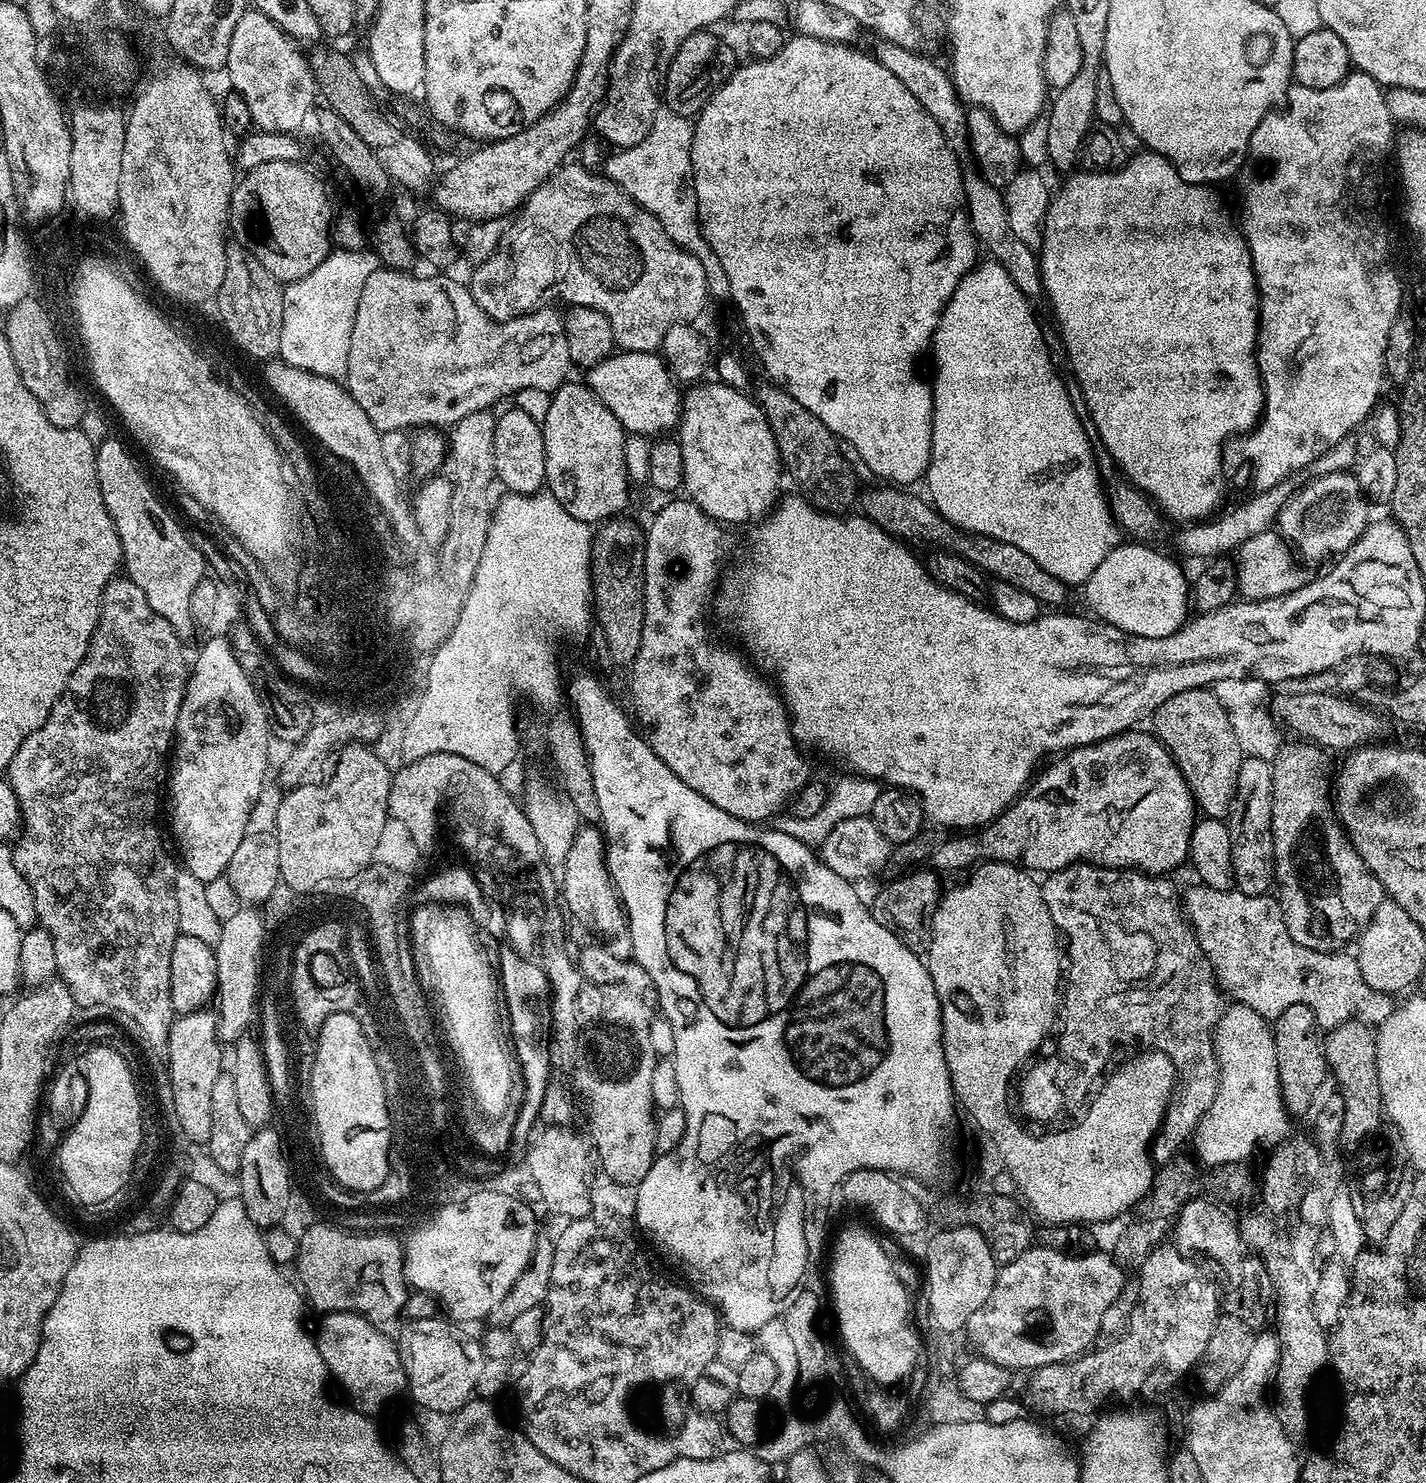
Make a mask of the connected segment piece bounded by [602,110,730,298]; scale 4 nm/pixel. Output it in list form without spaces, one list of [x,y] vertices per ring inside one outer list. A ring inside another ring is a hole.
[[[661,110],[652,119],[650,130],[638,150],[620,150],[605,162],[603,175],[607,176],[623,190],[627,196],[646,209],[666,230],[666,234],[680,248],[684,248],[706,270],[708,295],[727,297],[730,282],[718,254],[706,242],[704,232],[700,229],[700,217],[696,207],[696,191],[692,185],[692,130],[694,124],[689,117],[679,116],[676,112]]]

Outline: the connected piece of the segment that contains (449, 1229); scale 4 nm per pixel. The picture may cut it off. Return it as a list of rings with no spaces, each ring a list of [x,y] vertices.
[[[485,1193],[473,1196],[463,1206],[456,1204],[448,1208],[438,1218],[434,1218],[431,1227],[425,1228],[415,1239],[404,1255],[404,1279],[417,1292],[432,1297],[449,1312],[447,1315],[456,1320],[480,1320],[491,1317],[492,1311],[510,1294],[514,1282],[524,1273],[524,1267],[532,1256],[532,1247],[536,1244],[536,1216],[532,1213],[532,1204],[515,1202],[505,1196]]]

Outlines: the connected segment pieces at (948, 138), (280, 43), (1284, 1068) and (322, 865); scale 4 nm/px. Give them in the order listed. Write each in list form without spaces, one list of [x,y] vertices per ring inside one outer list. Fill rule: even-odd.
[[[884,37],[875,39],[874,42],[872,55],[875,60],[894,74],[906,86],[906,90],[921,102],[926,112],[942,130],[948,148],[957,156],[962,156],[964,152],[966,154],[969,147],[967,109],[957,94],[947,69],[945,67],[942,69],[934,61],[918,55],[921,53],[908,47],[898,46],[897,43],[890,42]]]
[[[258,9],[244,12],[234,26],[226,73],[244,98],[254,126],[263,132],[295,133],[313,111],[314,94],[318,92],[316,77],[309,61],[302,60],[295,48],[298,49],[286,33]]]
[[[1295,1004],[1286,1006],[1282,1014],[1275,1017],[1276,1053],[1278,1054],[1278,1078],[1284,1095],[1284,1106],[1289,1113],[1308,1112],[1312,1107],[1314,1092],[1330,1076],[1330,1065],[1324,1057],[1322,1029],[1316,1022],[1310,1006]],[[1321,1035],[1321,1036],[1320,1036]]]
[[[364,742],[345,744],[339,749],[336,769],[329,780],[321,784],[305,782],[297,788],[289,788],[283,793],[276,808],[276,845],[278,846],[278,866],[280,880],[289,893],[295,888],[312,888],[320,880],[332,880],[332,876],[352,876],[356,868],[364,867],[368,855],[377,855],[378,846],[385,839],[384,823],[389,823],[388,799],[393,773],[388,772],[384,760],[375,752],[375,747]]]

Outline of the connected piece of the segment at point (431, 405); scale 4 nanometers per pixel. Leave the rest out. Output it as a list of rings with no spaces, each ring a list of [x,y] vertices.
[[[378,266],[366,278],[366,286],[362,286],[362,298],[358,298],[358,310],[354,314],[354,326],[350,330],[350,354],[348,355],[348,370],[346,373],[346,387],[349,394],[366,410],[366,418],[374,422],[376,429],[381,434],[396,432],[399,428],[408,428],[411,424],[420,424],[419,426],[451,426],[457,424],[466,414],[475,412],[487,412],[499,400],[515,397],[518,390],[546,390],[555,392],[569,379],[568,364],[570,357],[568,355],[568,343],[564,333],[564,316],[556,313],[552,308],[537,307],[531,312],[525,312],[522,316],[515,316],[513,320],[501,320],[499,322],[492,320],[474,302],[471,287],[467,283],[459,284],[456,280],[451,280],[448,274],[432,274],[436,276],[412,276],[411,271],[390,268],[387,266]]]

